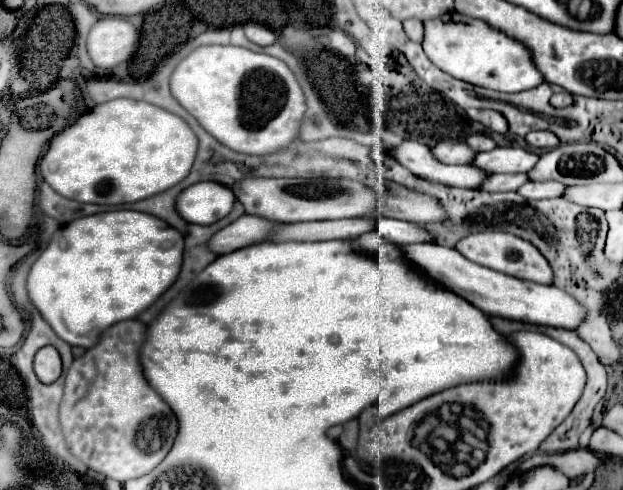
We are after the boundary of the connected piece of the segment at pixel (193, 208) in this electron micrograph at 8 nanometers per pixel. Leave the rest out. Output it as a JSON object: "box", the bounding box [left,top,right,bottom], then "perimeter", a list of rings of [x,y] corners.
{"box":[175,181,235,225],"perimeter":[[[199,181],[183,189],[175,199],[175,209],[187,223],[213,225],[233,211],[235,195],[227,185]]]}

